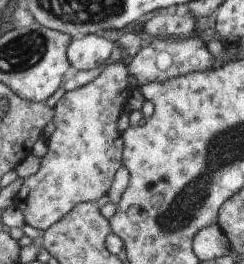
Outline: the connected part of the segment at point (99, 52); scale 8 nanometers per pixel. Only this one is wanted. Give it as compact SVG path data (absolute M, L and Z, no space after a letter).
M92 33L71 40L65 53L74 70L92 70L106 60L113 46L110 40L103 38L98 33Z

